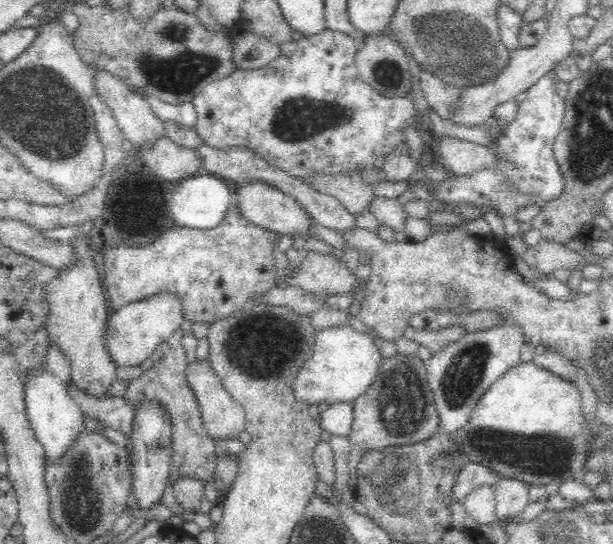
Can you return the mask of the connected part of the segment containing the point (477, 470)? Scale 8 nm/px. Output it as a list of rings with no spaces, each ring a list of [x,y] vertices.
[[[469,460],[461,464],[450,487],[450,496],[457,504],[478,486],[493,486],[498,476],[479,463]]]

